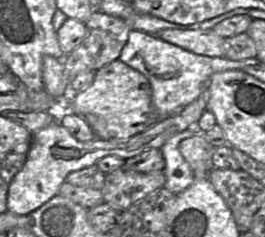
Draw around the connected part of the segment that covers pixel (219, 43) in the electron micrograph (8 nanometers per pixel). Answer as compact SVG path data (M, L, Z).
M164 29L156 36L189 52L209 57L224 56L226 38L217 35L212 29L208 30L176 30Z

